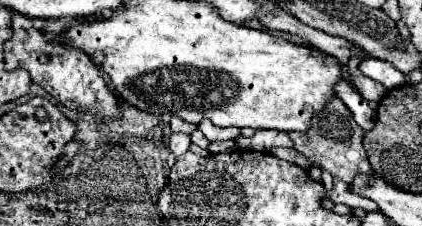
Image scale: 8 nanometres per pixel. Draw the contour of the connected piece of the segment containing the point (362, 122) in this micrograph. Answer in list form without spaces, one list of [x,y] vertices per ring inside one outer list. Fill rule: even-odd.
[[[344,78],[336,82],[336,96],[350,108],[356,124],[364,132],[372,130],[372,126],[374,126],[374,112],[372,112],[372,108],[368,106],[368,102]]]

